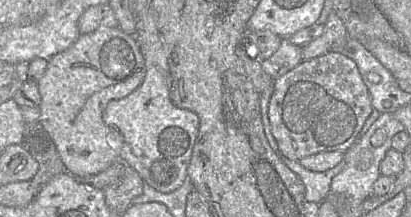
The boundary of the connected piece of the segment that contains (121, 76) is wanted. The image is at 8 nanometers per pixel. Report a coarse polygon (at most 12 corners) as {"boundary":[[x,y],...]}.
{"boundary":[[81,33],[37,81],[66,171],[119,159],[103,121],[145,76],[136,37]]}

